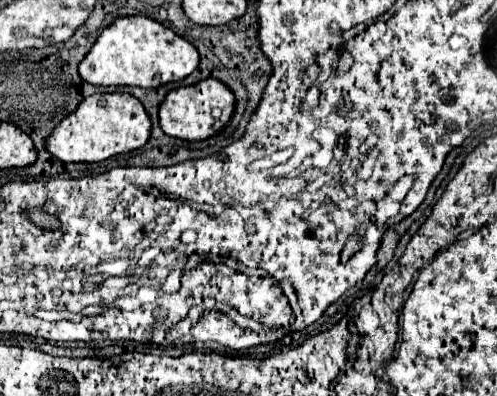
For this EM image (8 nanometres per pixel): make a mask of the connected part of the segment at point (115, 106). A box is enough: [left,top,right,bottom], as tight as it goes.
[47,92,151,162]

